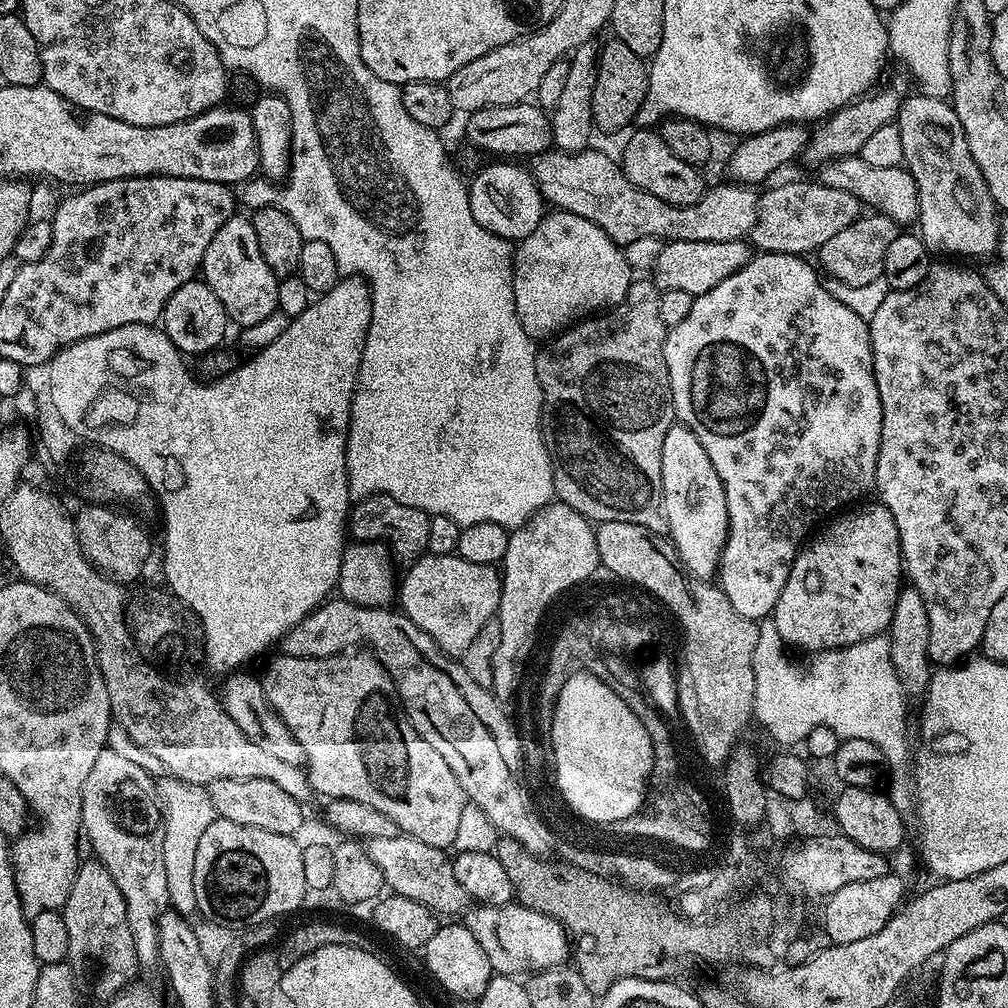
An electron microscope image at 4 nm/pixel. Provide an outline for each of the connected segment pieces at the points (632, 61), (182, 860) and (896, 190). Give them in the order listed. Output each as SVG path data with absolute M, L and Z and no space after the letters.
M608 38L604 48L599 49L597 66L597 81L594 87L593 122L597 129L604 132L620 132L631 120L640 115L640 107L646 98L648 89L649 65L645 57L634 54L626 42Z
M167 774L161 775L161 777L158 780L158 787L160 802L164 805L164 829L166 830L166 838L162 842L162 862L166 862L168 902L180 915L192 918L197 915L196 899L194 898L194 854L198 854L198 842L206 831L206 826L210 826L210 822L217 819L217 815L212 809L207 787L191 784L185 780L177 780L176 777Z
M860 155L847 156L832 160L819 169L819 183L830 186L834 190L846 190L846 194L854 194L854 198L865 209L873 213L889 216L898 226L904 226L917 219L920 214L918 206L918 190L914 178L907 167L891 168L890 166L869 166L862 162Z

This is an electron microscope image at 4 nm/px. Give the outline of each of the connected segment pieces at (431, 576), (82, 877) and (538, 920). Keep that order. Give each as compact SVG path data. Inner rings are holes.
M424 554L405 576L403 573L398 584L398 604L404 615L426 630L442 651L453 658L462 658L478 630L499 613L501 583L501 573L493 566L477 566L455 554Z
M89 858L81 863L62 913L69 935L66 961L83 991L85 988L94 999L107 1002L137 979L138 961L134 934L130 934L130 922L126 922L126 902L122 890L118 890L118 882L114 882L102 861Z
M518 902L510 904L481 904L467 909L462 922L478 938L478 946L482 946L482 951L486 953L486 958L490 958L490 966L493 973L501 976L519 977L523 974L532 974L537 970L546 968L559 968L565 963L564 960L570 956L570 937L565 932L564 927L554 918L546 914L538 914L538 910L530 910Z

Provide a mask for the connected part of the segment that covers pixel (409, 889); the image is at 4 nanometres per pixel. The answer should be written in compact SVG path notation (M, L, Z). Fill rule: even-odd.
M403 834L367 841L366 847L378 870L382 870L385 885L395 895L414 898L414 902L422 902L422 906L444 918L459 917L469 907L470 897L458 886L452 860L445 849L426 846L426 842Z

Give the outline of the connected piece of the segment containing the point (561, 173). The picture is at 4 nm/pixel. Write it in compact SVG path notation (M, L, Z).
M589 146L580 152L564 152L549 150L531 157L530 171L540 188L540 196L553 209L578 214L578 218L586 218L586 222L594 222L594 226L602 229L615 244L626 245L638 238L658 238L661 242L677 240L678 242L730 242L744 240L749 235L756 221L756 205L758 196L751 187L727 182L717 188L709 187L700 200L690 206L678 206L670 202L662 202L662 198L654 198L646 190L634 186L626 178L623 167L616 164L604 152L595 152Z

